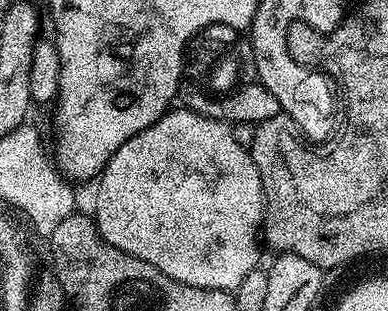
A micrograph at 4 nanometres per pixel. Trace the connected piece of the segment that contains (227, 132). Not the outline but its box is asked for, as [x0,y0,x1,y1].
[93,109,264,292]

